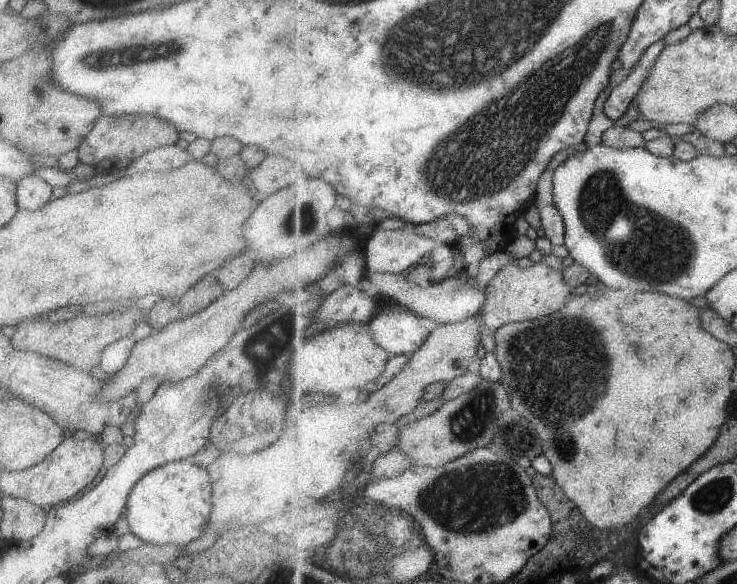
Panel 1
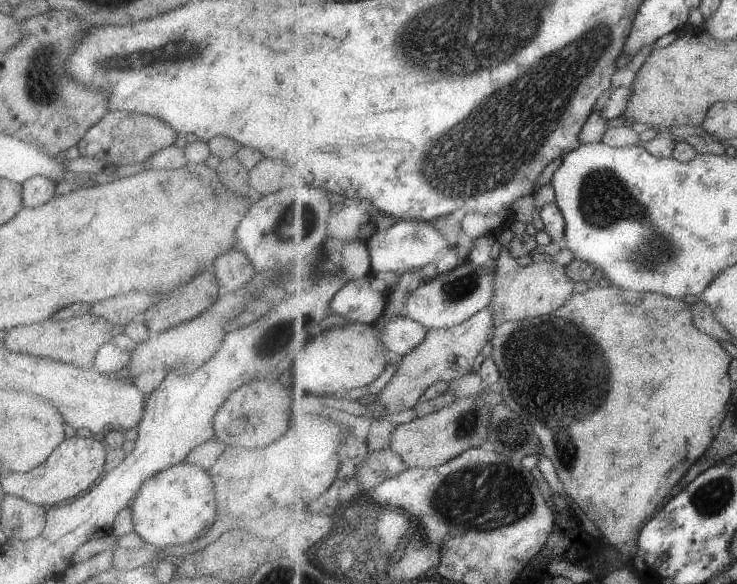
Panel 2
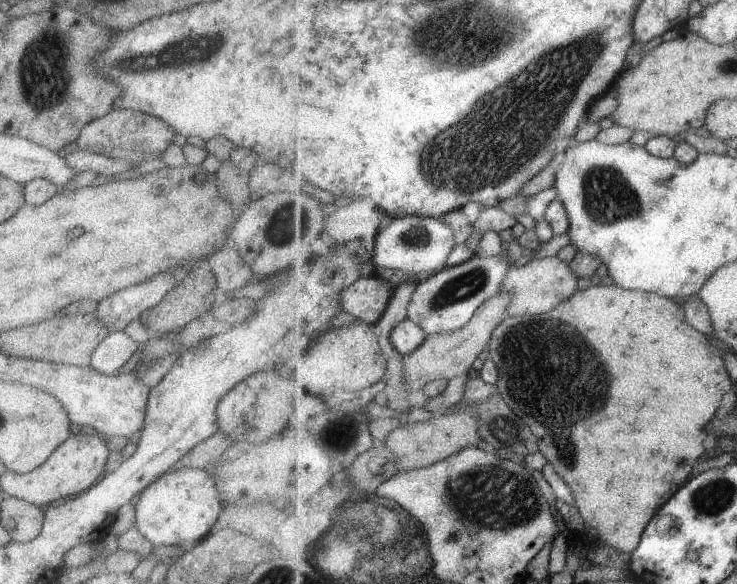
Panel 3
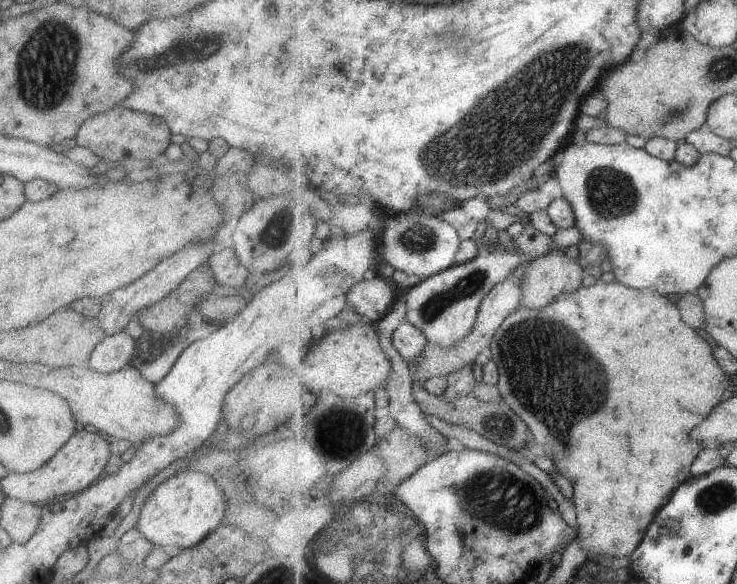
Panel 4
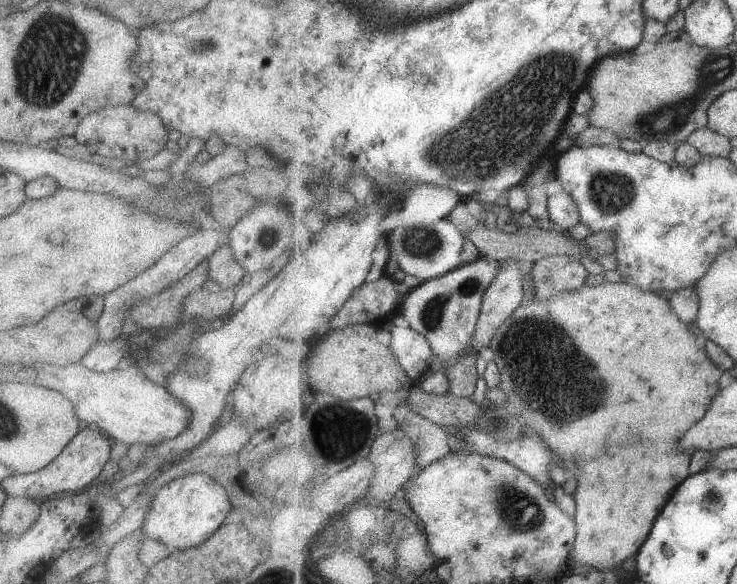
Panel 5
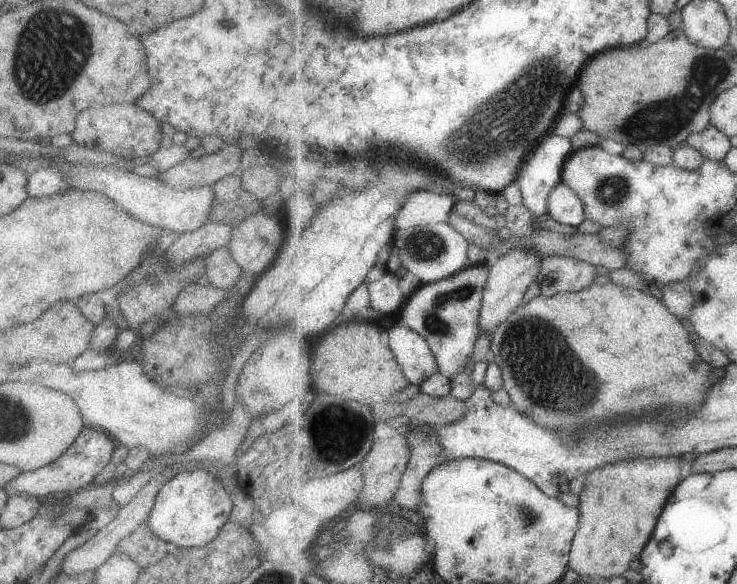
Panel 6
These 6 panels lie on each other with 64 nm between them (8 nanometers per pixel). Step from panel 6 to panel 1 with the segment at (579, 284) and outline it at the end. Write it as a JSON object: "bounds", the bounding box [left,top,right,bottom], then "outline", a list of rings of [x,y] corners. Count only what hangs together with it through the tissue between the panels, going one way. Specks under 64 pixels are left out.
{"bounds":[481,261,571,333],"outline":[[[540,261],[520,268],[515,262],[504,266],[487,284],[486,301],[481,310],[485,330],[495,333],[502,326],[549,316],[561,310],[571,296],[569,286],[563,280],[562,270],[555,270]]]}

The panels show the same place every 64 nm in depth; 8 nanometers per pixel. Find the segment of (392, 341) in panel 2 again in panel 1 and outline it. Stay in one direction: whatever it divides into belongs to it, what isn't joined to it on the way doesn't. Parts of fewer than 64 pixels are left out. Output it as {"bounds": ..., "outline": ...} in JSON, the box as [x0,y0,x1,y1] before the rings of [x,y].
{"bounds":[369,304,429,356],"outline":[[[394,304],[390,310],[379,311],[369,322],[372,326],[375,342],[388,350],[391,356],[412,355],[423,346],[429,338],[429,330],[425,328],[423,320],[415,313],[405,310],[399,304]]]}

